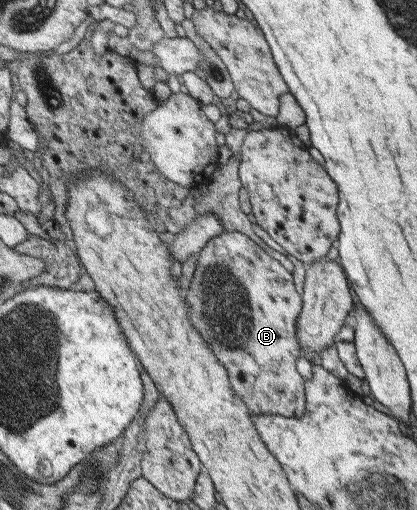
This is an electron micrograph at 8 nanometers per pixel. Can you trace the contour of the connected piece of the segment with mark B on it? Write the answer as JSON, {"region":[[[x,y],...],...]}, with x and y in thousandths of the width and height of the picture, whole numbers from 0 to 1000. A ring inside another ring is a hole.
{"region":[[[535,453],[504,469],[472,500],[460,549],[439,582],[463,637],[484,645],[484,661],[513,676],[513,692],[532,700],[542,727],[552,724],[552,751],[561,755],[561,767],[580,778],[600,810],[717,820],[729,808],[731,775],[724,771],[724,739],[705,724],[710,700],[719,696],[707,645],[719,614],[719,578],[705,571],[695,535],[573,453]]]}

